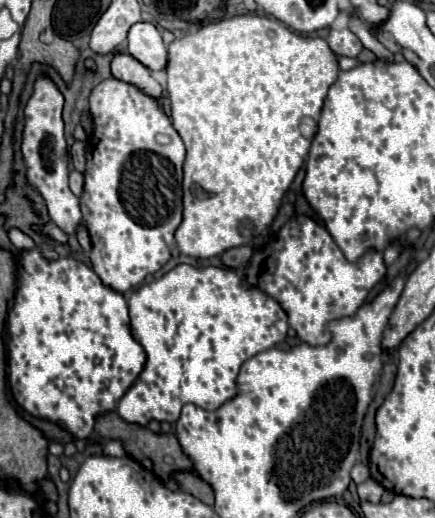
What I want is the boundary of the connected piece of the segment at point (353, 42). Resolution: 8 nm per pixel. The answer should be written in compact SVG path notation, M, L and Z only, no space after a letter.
M332 29L328 35L328 45L336 55L346 55L346 57L356 57L362 51L360 39L350 29L342 29L342 31Z

